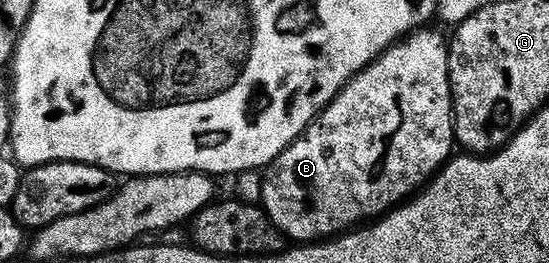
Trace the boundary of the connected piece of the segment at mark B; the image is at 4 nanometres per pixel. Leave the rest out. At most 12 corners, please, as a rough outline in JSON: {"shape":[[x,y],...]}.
{"shape":[[447,43],[357,71],[264,168],[293,241],[380,216],[450,158]]}

